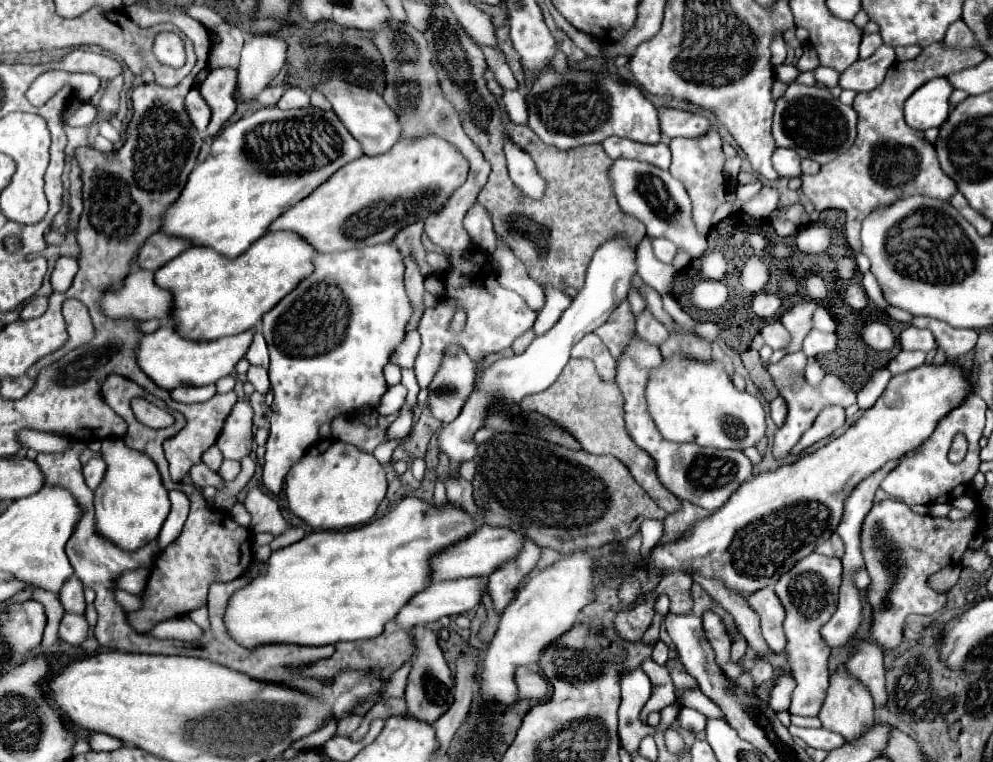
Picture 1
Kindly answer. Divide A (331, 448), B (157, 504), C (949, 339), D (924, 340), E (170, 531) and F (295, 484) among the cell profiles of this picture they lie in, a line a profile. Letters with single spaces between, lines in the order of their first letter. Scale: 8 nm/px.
A F
B
C
D
E

